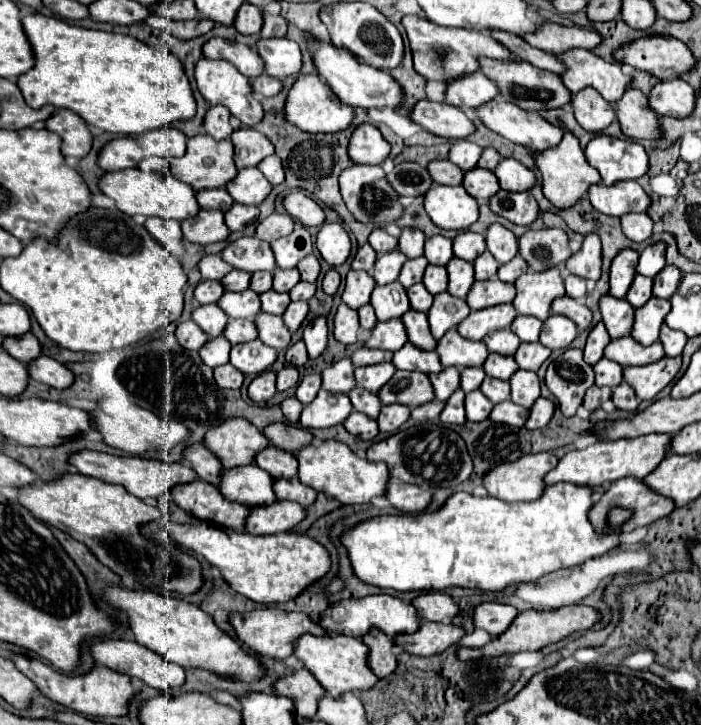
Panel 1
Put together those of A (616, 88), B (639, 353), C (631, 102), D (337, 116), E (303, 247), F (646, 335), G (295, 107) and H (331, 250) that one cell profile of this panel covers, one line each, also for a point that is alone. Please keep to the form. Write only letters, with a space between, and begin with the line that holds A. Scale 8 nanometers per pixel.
A
B
C
D G
E
F
H

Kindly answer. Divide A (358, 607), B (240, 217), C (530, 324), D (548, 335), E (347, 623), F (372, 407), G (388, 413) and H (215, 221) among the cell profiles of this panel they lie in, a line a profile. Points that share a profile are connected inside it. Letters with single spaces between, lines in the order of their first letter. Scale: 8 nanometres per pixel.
A E
B
C
D
F
G
H

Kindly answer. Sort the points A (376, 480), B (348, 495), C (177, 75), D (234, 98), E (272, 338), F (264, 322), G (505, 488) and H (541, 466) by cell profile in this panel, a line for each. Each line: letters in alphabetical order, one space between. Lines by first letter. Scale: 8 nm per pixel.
A B
C
D
E F
G H

